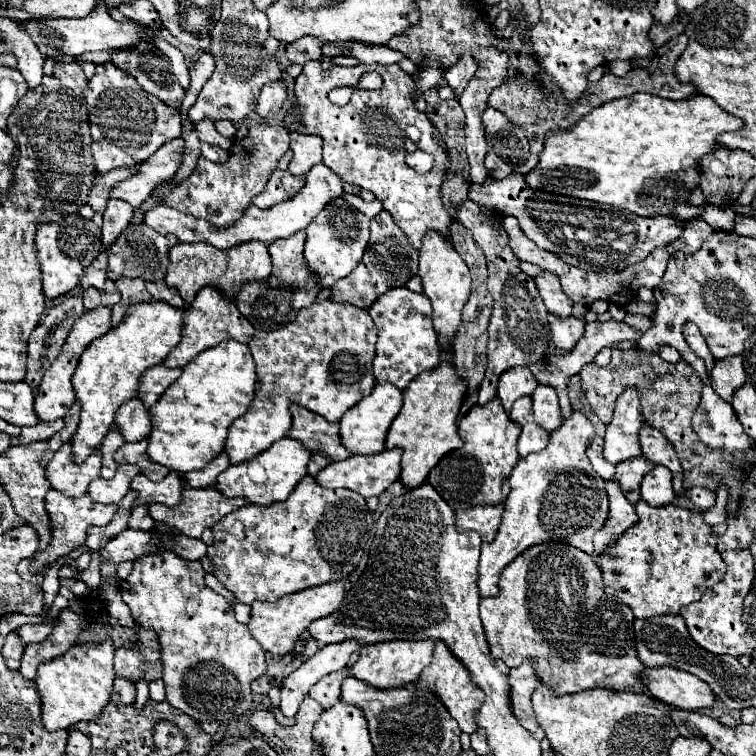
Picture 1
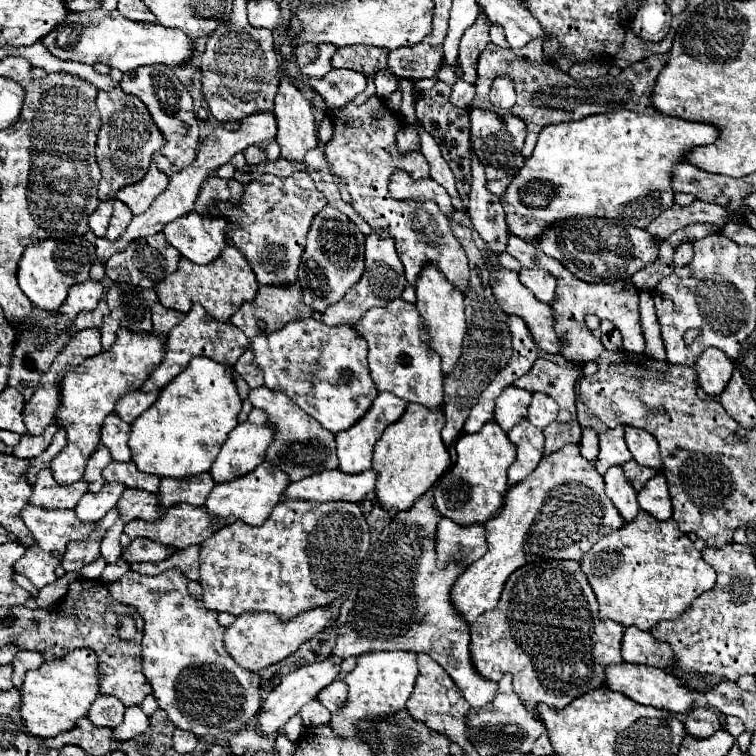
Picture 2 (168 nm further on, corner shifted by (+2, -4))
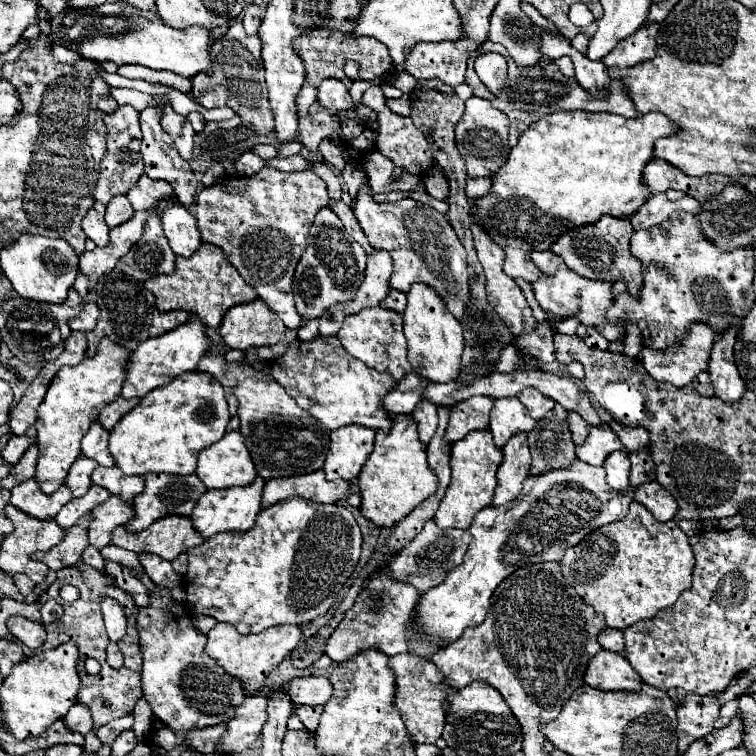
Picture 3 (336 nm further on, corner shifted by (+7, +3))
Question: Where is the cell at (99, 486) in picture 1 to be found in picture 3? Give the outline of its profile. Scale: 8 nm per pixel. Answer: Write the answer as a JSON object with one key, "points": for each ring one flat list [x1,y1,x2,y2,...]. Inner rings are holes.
{"points":[[91,486,85,496,67,502,53,520,57,520,61,528,71,528,81,516,89,514,97,504,103,504,107,498,109,498,109,492,105,492,105,488]]}

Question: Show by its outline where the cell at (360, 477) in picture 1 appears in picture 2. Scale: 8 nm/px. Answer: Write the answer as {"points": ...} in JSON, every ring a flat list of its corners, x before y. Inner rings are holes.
{"points":[[338,469,320,471,306,479,288,485,282,499,308,499,308,501,352,501,360,503,370,491,376,489,378,473,374,469,350,475]]}

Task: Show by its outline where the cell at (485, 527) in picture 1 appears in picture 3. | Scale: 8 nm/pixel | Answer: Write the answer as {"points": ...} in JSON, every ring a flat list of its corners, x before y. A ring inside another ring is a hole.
{"points":[[429,520,425,528,391,560,389,578,411,584,421,594,425,594,427,590,439,586,445,580,445,576,463,562,469,542,471,542,471,534,467,530,457,530,457,528,441,530,433,520]]}

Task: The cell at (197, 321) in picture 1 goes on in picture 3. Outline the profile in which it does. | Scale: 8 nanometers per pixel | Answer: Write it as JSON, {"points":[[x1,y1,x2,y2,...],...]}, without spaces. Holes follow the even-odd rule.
{"points":[[191,316,189,324,179,326,173,332,167,332,165,336,157,338,147,338,139,344,135,352,131,352,127,360,127,378,121,388,121,398,131,400,131,398,143,398,151,390,169,384,173,378,195,370,199,358,205,354,205,348,209,348,211,340,205,336,205,324,197,320,197,316]]}

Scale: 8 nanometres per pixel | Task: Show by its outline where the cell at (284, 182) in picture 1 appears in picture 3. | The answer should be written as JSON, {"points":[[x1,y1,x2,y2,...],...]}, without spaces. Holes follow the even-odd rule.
{"points":[[265,166,261,172,253,176,233,176,223,178,219,184,205,188,197,196,197,226,201,232,201,240,213,246,219,246,237,268,241,278,255,288,257,296,267,304,271,312,275,312,289,330,297,330,301,326,301,316,297,316,291,292,293,272,297,262,307,246,309,228,315,220,315,214,327,206,327,186,325,182,311,170,305,172,281,172,277,168]]}

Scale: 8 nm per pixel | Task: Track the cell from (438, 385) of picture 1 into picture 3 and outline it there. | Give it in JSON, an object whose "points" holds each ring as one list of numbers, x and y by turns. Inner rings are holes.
{"points":[[397,414,393,418,393,428,389,434,377,432,375,450,367,458,357,484,361,494,361,514,379,528,391,528,411,514,423,500,433,496,437,490,437,478,429,472,427,452,419,444,417,428,411,416]]}

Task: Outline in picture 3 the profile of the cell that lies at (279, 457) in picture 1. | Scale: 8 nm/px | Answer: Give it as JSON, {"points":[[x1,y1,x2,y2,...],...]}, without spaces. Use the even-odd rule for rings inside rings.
{"points":[[257,478,249,488,225,488,225,490,207,490,197,506,193,508,191,520,195,530,203,536,203,540,209,540,211,536,219,532,247,532,255,526,255,518,261,510,261,488,265,480]]}

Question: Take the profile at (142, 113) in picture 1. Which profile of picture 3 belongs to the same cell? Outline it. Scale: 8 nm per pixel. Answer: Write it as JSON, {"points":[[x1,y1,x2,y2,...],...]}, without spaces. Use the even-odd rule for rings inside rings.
{"points":[[119,106,117,112,105,114,105,126,109,130,109,140,107,140,107,152,101,160,101,172,99,180,95,184,95,200,101,204,109,204,113,196,127,194,137,180,143,174,143,164,141,164,141,128,139,128,139,112,133,106]]}

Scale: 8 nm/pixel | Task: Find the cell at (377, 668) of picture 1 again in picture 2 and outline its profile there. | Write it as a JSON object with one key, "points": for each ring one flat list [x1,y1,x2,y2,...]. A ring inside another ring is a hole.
{"points":[[378,651,360,655,356,669,350,671,344,679,348,685,348,703,346,707,342,707,342,711,332,713,330,725,342,737,360,737,362,741,366,741,356,721,378,719,382,715,404,709,416,679,418,679,418,659,414,651]]}

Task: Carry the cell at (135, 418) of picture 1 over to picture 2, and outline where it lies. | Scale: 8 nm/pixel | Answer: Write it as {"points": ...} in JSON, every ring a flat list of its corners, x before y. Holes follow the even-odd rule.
{"points":[[110,413,102,423,102,445,106,445,112,453,114,461,130,461,132,453,128,447,130,437,130,425,122,423,122,419,116,413]]}

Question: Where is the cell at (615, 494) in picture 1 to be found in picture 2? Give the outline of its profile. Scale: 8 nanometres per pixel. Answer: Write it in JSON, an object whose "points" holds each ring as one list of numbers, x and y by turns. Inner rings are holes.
{"points":[[610,467,604,473,604,491,612,499,614,507,618,509,624,523,632,523,640,511,640,505,636,501,636,491,626,483,626,477,622,475,620,467]]}

